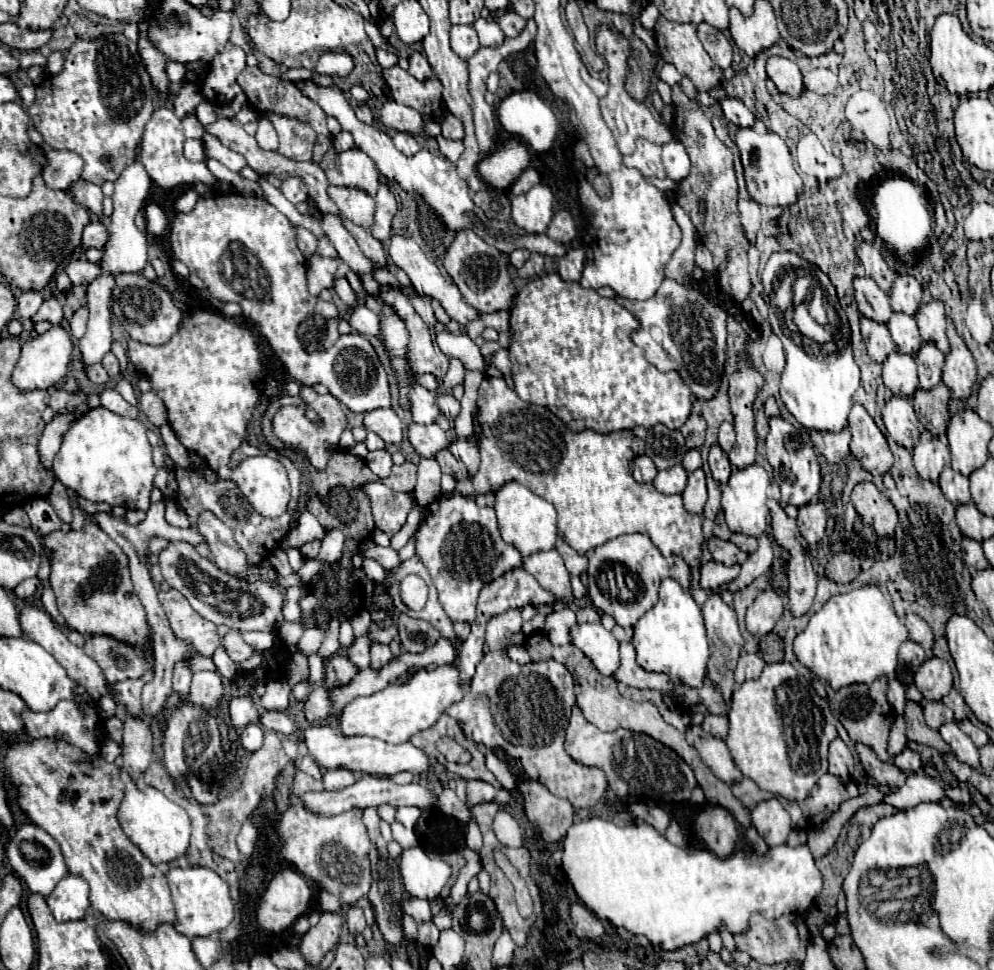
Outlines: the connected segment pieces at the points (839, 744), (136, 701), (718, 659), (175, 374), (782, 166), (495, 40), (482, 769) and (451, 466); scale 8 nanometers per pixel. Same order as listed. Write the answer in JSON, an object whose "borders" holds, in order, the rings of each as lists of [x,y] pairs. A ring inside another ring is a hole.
{"borders":[[[[837,737],[831,745],[829,745],[829,773],[835,777],[841,777],[843,781],[851,779],[853,773],[853,753],[849,751],[849,747]]],[[[143,675],[141,679],[127,679],[123,683],[115,683],[113,691],[115,691],[115,701],[121,701],[127,705],[129,715],[143,715],[141,711],[141,689],[145,685],[145,681],[149,681],[151,675]]],[[[713,595],[707,599],[707,603],[703,605],[703,619],[705,619],[705,627],[707,627],[707,637],[709,637],[709,649],[711,649],[711,659],[709,659],[709,679],[715,685],[715,689],[723,695],[725,703],[731,703],[731,695],[735,689],[735,667],[739,661],[739,655],[743,651],[743,637],[737,625],[737,617],[735,611],[723,603],[723,599],[719,595]]],[[[187,311],[179,331],[161,347],[129,341],[131,365],[149,377],[151,391],[167,407],[169,425],[181,445],[199,455],[217,471],[219,479],[231,479],[227,463],[233,451],[245,441],[247,423],[263,391],[265,367],[257,337],[243,325],[215,311]]],[[[737,129],[735,145],[741,153],[745,183],[751,199],[755,199],[759,205],[791,205],[797,201],[797,195],[801,193],[801,179],[793,167],[785,141],[777,133],[759,135],[753,129]]],[[[481,17],[473,23],[473,27],[475,27],[480,44],[483,47],[497,47],[505,39],[505,35],[503,35],[503,31],[495,19],[483,19]]],[[[467,747],[467,749],[469,749],[471,755],[473,755],[471,763],[467,763],[467,765],[449,763],[449,761],[445,761],[445,759],[437,759],[437,761],[441,761],[441,763],[445,765],[445,769],[447,769],[449,773],[457,775],[457,777],[463,777],[463,779],[481,779],[481,781],[491,783],[495,789],[501,789],[501,785],[499,785],[499,781],[495,779],[495,775],[485,767],[485,757],[483,757],[483,753],[479,753],[477,747]]],[[[448,448],[439,451],[435,455],[436,461],[439,463],[442,473],[447,473],[455,476],[457,481],[467,479],[467,469],[465,465],[458,461]]]]}

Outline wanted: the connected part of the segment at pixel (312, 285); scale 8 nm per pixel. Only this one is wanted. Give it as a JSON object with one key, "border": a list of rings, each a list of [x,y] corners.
{"border":[[[311,255],[307,261],[307,279],[309,279],[309,291],[313,295],[319,295],[323,289],[331,289],[333,287],[333,279],[335,279],[335,269],[341,265],[343,261],[339,257],[335,259],[327,259],[321,255]]]}

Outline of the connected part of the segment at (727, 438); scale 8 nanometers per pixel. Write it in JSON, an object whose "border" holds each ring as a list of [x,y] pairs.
{"border":[[[723,423],[719,427],[719,441],[717,443],[721,445],[721,449],[725,453],[731,451],[731,447],[735,445],[735,429],[733,429],[733,423]]]}

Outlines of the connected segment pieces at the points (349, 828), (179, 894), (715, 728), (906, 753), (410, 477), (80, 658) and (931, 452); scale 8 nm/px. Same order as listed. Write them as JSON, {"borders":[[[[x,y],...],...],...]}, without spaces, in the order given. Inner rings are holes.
{"borders":[[[[293,803],[279,817],[277,833],[283,843],[281,857],[329,893],[339,895],[343,903],[353,905],[369,893],[371,867],[367,853],[371,843],[361,821],[361,809],[351,809],[335,817],[317,817],[303,809],[301,803]]],[[[171,867],[167,873],[167,881],[171,887],[171,897],[179,915],[179,927],[175,927],[179,933],[191,937],[205,937],[211,933],[217,933],[225,929],[235,915],[233,899],[229,895],[229,885],[223,877],[219,877],[215,871],[207,867]]],[[[707,713],[701,727],[703,727],[705,731],[709,731],[709,733],[721,737],[721,739],[725,739],[725,737],[727,737],[727,729],[729,729],[729,719],[727,719],[727,715]]],[[[903,749],[903,753],[899,753],[895,759],[893,759],[893,763],[901,769],[901,771],[905,771],[905,773],[917,773],[919,769],[921,769],[921,757],[919,757],[919,753],[915,753],[915,751],[911,751],[911,749]]],[[[405,461],[403,465],[393,465],[393,471],[387,479],[379,479],[393,491],[413,491],[417,481],[417,465]]],[[[25,607],[19,613],[19,619],[21,619],[23,635],[27,635],[27,639],[39,643],[47,653],[51,653],[65,667],[67,675],[73,677],[75,681],[79,681],[89,691],[89,695],[93,695],[95,699],[99,699],[105,693],[105,679],[103,679],[103,673],[99,671],[99,665],[91,657],[87,657],[81,647],[75,647],[73,643],[69,643],[67,635],[61,629],[55,627],[53,619],[45,613],[45,609],[41,609],[41,607]]],[[[927,429],[921,431],[919,443],[913,449],[913,463],[923,479],[937,481],[941,469],[949,465],[949,447],[945,437],[935,437]]]]}

